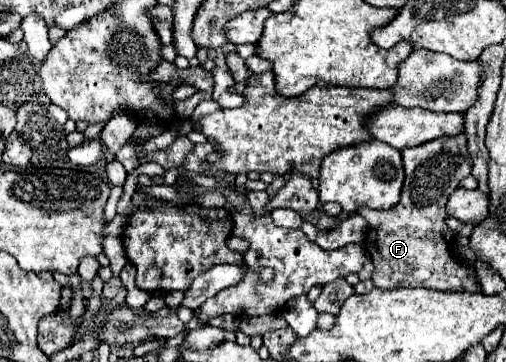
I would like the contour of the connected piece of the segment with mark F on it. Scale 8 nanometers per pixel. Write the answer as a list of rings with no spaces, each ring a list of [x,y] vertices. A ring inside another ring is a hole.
[[[466,134],[436,138],[402,150],[406,180],[400,202],[392,210],[358,210],[370,224],[364,248],[374,262],[372,282],[378,288],[434,288],[480,292],[472,270],[454,252],[454,232],[446,224],[448,196],[470,174]]]

